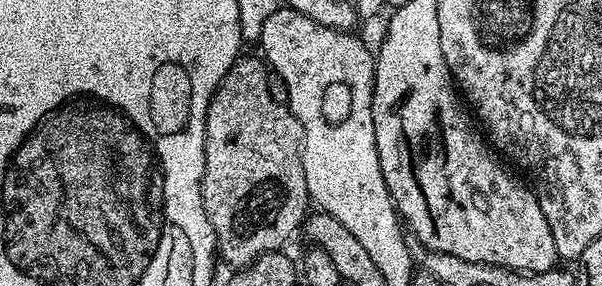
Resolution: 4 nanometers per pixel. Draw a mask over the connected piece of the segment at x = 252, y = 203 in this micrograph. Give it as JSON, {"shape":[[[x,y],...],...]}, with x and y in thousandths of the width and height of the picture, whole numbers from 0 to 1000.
{"shape":[[[409,189],[397,192],[397,199],[387,217],[385,238],[379,238],[379,252],[372,266],[372,280],[362,297],[362,315],[352,336],[352,350],[346,364],[346,406],[342,409],[342,486],[339,490],[339,615],[336,619],[336,640],[332,643],[332,671],[336,675],[336,710],[339,713],[339,741],[346,741],[346,769],[352,783],[352,797],[355,801],[355,822],[359,825],[359,839],[362,843],[362,888],[365,892],[367,913],[375,916],[384,930],[384,937],[400,937],[405,930],[419,927],[434,888],[449,888],[455,874],[468,874],[473,864],[473,846],[480,839],[482,829],[487,825],[488,815],[497,815],[498,794],[507,780],[512,759],[512,731],[508,734],[508,720],[513,724],[517,717],[515,675],[512,671],[512,629],[505,629],[505,559],[502,556],[502,524],[508,514],[508,479],[505,476],[505,448],[498,434],[498,420],[492,420],[492,406],[488,395],[482,388],[480,367],[472,357],[460,357],[458,350],[452,350],[452,322],[445,322],[445,234],[440,213],[429,199],[422,196],[409,196]]]}

